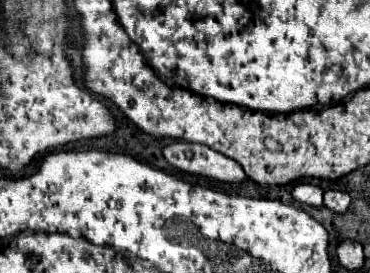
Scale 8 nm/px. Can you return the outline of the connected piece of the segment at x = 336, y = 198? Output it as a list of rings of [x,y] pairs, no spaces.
[[[326,190],[324,192],[324,204],[326,208],[334,210],[334,212],[346,212],[348,206],[350,206],[352,198],[346,194],[346,192],[340,192],[340,190]]]

